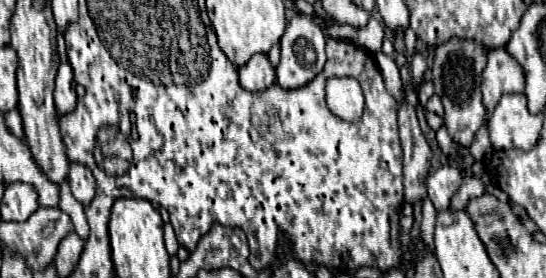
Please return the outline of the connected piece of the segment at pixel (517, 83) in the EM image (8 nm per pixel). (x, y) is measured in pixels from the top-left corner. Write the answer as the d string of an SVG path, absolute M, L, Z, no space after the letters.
M505 46L493 48L489 52L487 68L483 70L483 104L487 112L491 114L495 104L503 94L523 92L525 90L525 72L517 62L513 62L513 56L505 50Z

